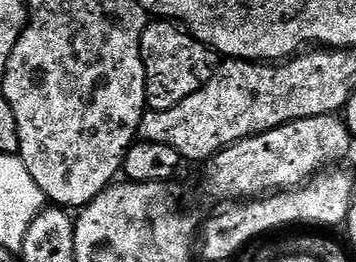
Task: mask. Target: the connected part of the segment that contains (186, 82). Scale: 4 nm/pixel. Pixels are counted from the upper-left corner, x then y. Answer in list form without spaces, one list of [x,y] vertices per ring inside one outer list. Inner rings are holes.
[[[154,19],[142,32],[142,62],[146,72],[146,107],[163,113],[176,103],[184,103],[188,95],[196,95],[200,87],[212,79],[220,61],[210,46],[194,38],[181,24],[170,19]]]

